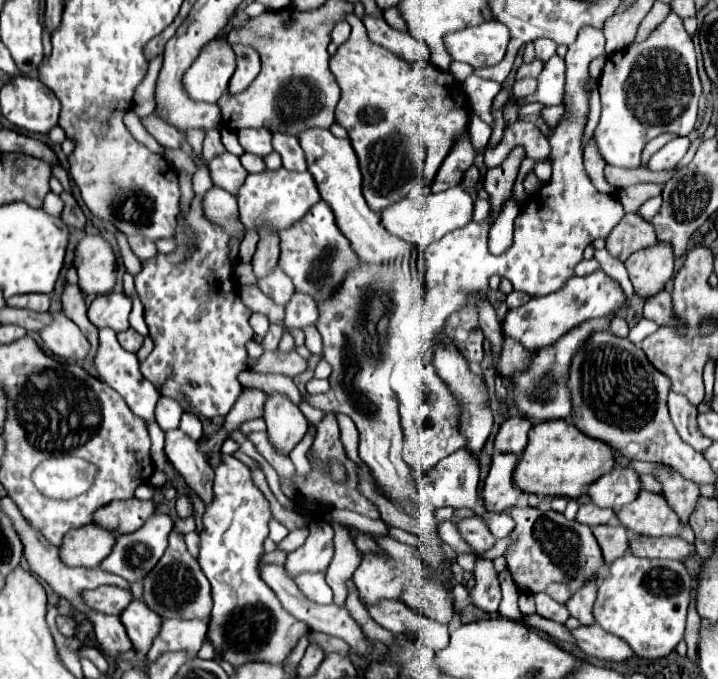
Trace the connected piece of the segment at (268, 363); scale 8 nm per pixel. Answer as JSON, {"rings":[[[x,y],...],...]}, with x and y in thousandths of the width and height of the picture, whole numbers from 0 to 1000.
{"rings":[[[393,515],[370,518],[362,530],[348,530],[348,545],[368,548],[368,551],[396,551],[396,554],[415,554],[426,545],[426,530],[418,527],[409,515],[401,521]]]}

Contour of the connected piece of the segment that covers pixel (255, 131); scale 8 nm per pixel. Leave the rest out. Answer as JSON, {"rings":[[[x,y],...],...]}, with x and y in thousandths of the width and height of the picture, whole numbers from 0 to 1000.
{"rings":[[[337,189],[331,191],[331,209],[343,224],[357,230],[373,230],[379,224],[379,194],[370,189]]]}

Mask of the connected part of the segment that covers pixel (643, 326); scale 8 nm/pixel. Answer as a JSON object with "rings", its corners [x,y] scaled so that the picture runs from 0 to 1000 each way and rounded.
{"rings":[[[894,468],[883,483],[877,483],[877,492],[875,492],[875,501],[880,504],[880,507],[886,507],[886,510],[891,510],[894,507],[894,501],[900,498],[900,495],[905,495],[905,492],[911,492],[916,486],[916,477],[914,474],[905,474],[905,471],[900,471],[900,468]]]}

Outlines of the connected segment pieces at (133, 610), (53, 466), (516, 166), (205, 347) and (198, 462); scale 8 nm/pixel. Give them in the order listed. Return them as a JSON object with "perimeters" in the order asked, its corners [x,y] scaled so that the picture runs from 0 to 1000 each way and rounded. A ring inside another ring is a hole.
{"perimeters":[[[[184,884],[181,892],[175,892],[175,898],[167,904],[167,910],[187,954],[195,960],[206,960],[209,946],[223,928],[226,910],[214,898],[209,898],[198,884]]],[[[78,672],[53,683],[45,710],[64,733],[95,736],[117,728],[131,713],[134,695],[136,689],[117,675]]],[[[716,215],[710,221],[710,227],[702,233],[699,242],[682,247],[674,259],[674,277],[682,286],[682,303],[685,303],[685,321],[694,318],[694,303],[699,303],[699,297],[705,297],[705,286],[710,286],[721,250],[724,250],[724,239],[721,233],[727,233],[730,218],[727,215]]],[[[270,289],[262,312],[248,315],[242,353],[242,371],[198,383],[198,398],[187,406],[189,430],[201,448],[201,474],[214,501],[214,515],[195,536],[195,548],[220,571],[223,583],[245,589],[256,607],[270,613],[309,613],[320,607],[331,577],[337,577],[331,551],[345,542],[343,504],[354,495],[345,477],[351,459],[329,433],[329,409],[320,395],[320,345],[284,315],[281,289]],[[265,563],[276,568],[265,568]]],[[[237,633],[231,636],[231,672],[242,683],[242,689],[256,701],[259,713],[265,716],[267,725],[279,730],[284,742],[292,742],[298,736],[295,725],[295,707],[298,707],[298,692],[281,675],[281,666],[276,663],[276,651],[267,645],[259,645],[253,633]]]]}

